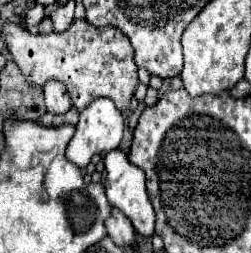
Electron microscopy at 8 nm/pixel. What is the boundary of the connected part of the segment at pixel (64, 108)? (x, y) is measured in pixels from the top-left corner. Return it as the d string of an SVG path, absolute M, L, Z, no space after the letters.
M49 82L43 86L45 90L45 106L51 114L65 114L71 108L71 100L67 98L67 90L63 90L61 82Z

